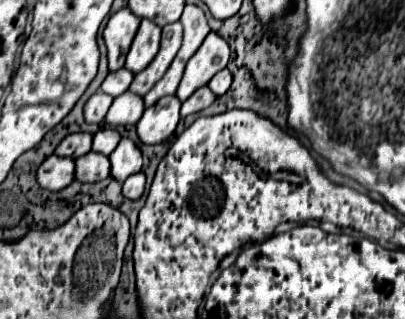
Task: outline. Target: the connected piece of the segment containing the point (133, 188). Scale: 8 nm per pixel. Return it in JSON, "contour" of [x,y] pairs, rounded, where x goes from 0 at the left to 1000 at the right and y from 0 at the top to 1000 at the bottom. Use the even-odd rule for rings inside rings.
{"contour":[[[336,542],[336,549],[321,549],[306,574],[301,574],[301,611],[311,624],[326,624],[336,630],[351,605],[356,605],[356,542]]]}

